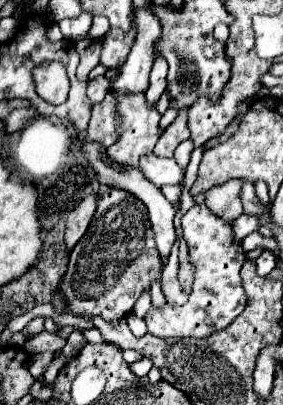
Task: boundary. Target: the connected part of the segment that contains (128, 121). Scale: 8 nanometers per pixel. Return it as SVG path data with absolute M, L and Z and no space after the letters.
M117 92L117 106L115 106L115 114L117 114L117 132L119 138L115 144L111 144L107 148L109 158L139 168L139 158L147 156L153 152L157 140L161 138L161 128L159 128L159 120L161 114L157 112L155 106L151 106L145 100L145 94L119 94Z

